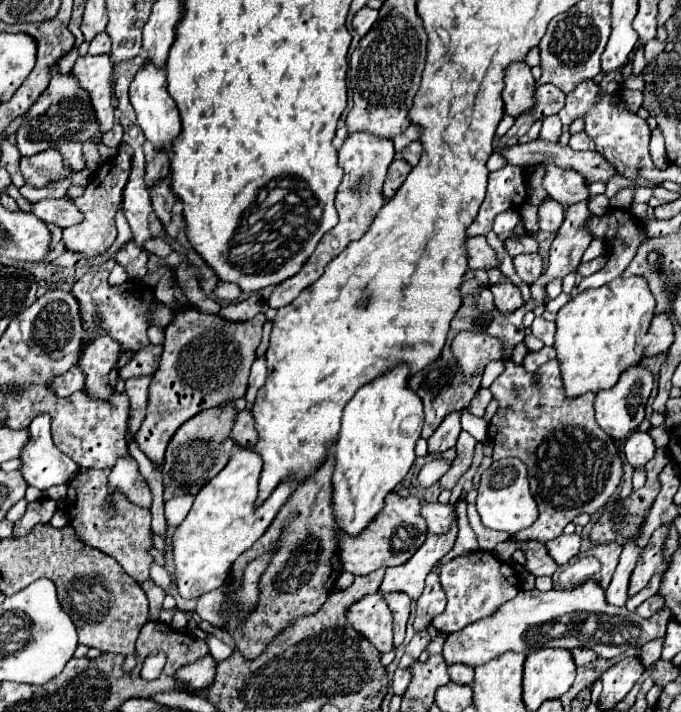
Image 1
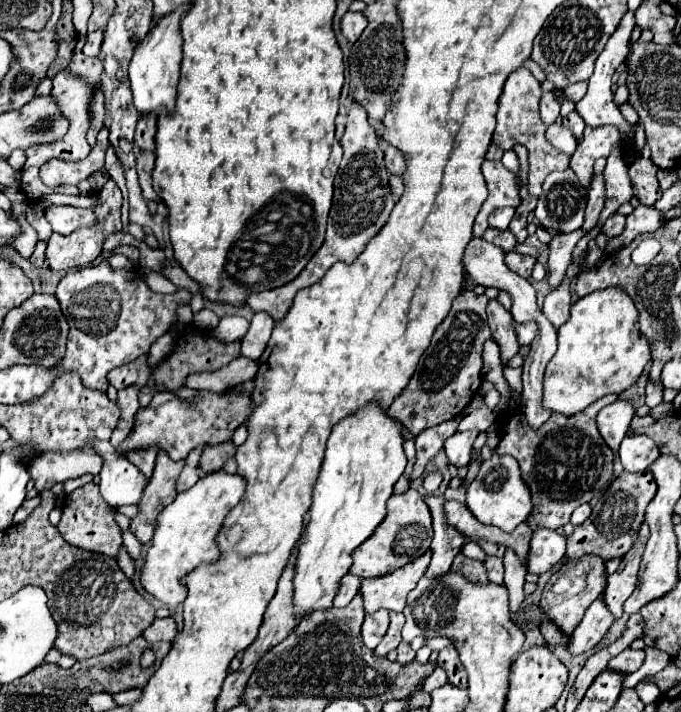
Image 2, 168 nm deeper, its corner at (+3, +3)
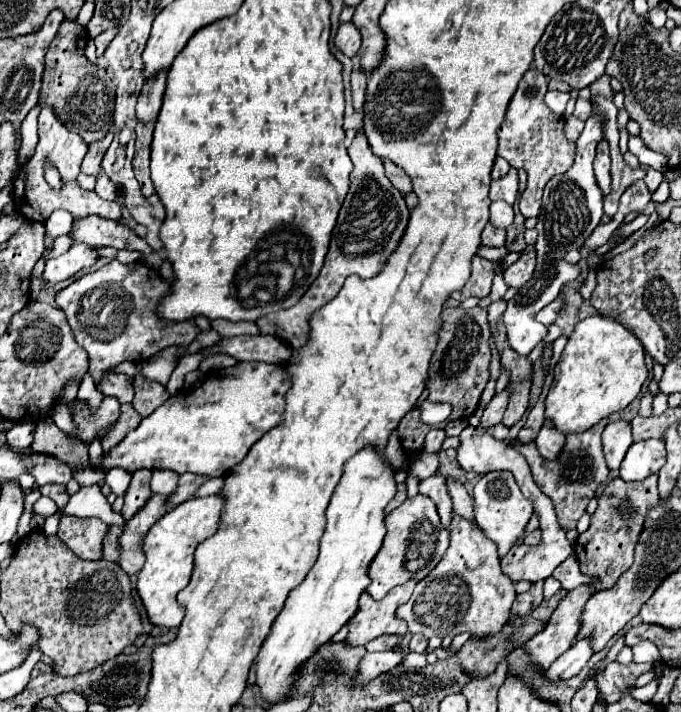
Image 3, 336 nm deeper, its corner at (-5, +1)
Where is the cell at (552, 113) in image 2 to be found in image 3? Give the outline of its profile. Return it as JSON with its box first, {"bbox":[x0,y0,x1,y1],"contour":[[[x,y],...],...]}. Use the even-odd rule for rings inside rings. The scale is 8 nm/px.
{"bbox":[545,89,569,115],"contour":[[[549,89],[547,95],[545,95],[545,103],[547,103],[547,107],[549,107],[553,113],[557,113],[557,115],[563,115],[567,101],[569,101],[569,93],[561,93],[561,91],[553,91],[553,89]]]}

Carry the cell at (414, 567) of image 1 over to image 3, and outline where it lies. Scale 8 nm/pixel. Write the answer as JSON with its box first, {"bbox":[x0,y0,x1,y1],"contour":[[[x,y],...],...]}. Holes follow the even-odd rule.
{"bbox":[347,581,417,645],"contour":[[[407,581],[391,589],[381,601],[373,601],[369,593],[363,593],[359,599],[359,611],[349,623],[347,645],[367,645],[381,635],[399,635],[407,633],[407,623],[395,617],[395,611],[403,601],[407,601],[415,589],[417,581]]]}

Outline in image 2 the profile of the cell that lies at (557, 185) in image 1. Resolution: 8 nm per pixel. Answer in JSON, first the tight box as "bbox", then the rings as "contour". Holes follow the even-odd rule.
{"bbox":[493,67,571,195],"contour":[[[519,67],[515,69],[503,87],[503,93],[499,97],[499,111],[497,111],[497,129],[493,135],[493,143],[497,143],[501,149],[513,149],[515,143],[523,143],[529,149],[529,193],[531,195],[541,195],[541,185],[543,179],[553,173],[553,171],[565,171],[569,167],[571,157],[563,155],[561,151],[557,151],[555,147],[551,147],[545,139],[545,129],[547,125],[541,121],[539,115],[539,99],[541,99],[543,91],[539,87],[539,81],[531,75],[529,69]]]}

